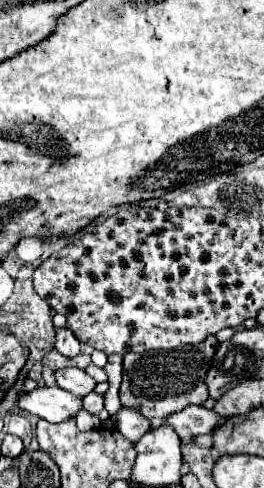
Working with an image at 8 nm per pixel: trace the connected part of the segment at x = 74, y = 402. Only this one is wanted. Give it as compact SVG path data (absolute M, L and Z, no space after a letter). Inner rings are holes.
M58 386L52 388L36 388L32 392L24 392L18 396L18 408L22 412L40 416L48 422L60 422L64 418L76 416L76 412L82 408L80 398L64 392Z

